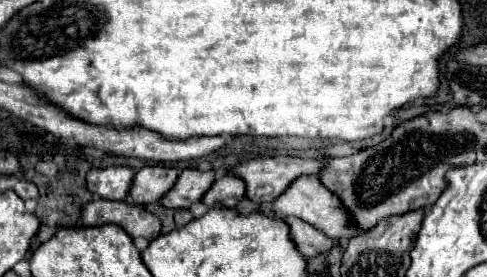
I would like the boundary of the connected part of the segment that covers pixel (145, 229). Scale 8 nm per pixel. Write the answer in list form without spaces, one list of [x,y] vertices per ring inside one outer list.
[[[96,199],[90,201],[82,211],[82,223],[84,225],[120,225],[132,239],[144,237],[148,241],[156,239],[160,235],[160,219],[150,213],[144,205],[134,205],[126,201],[106,201]]]

